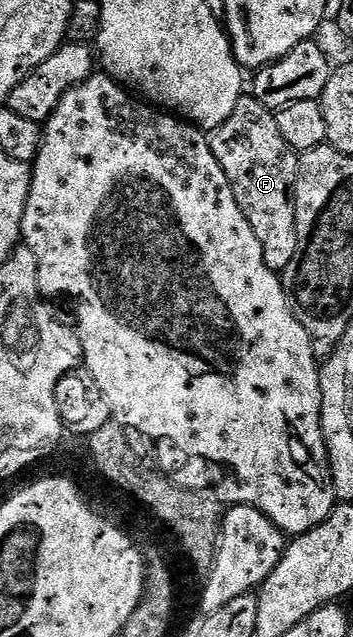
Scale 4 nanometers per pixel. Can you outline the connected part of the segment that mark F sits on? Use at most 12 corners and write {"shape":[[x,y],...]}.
{"shape":[[254,95],[210,134],[265,263],[299,255],[300,154]]}

